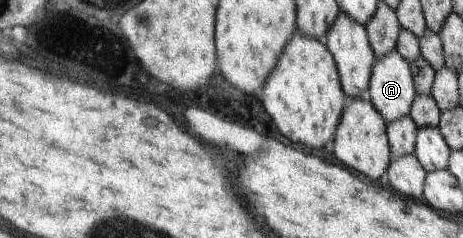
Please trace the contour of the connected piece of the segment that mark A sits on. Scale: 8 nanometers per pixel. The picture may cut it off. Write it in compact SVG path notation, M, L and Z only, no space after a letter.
M397 51L377 59L367 98L377 107L386 123L409 117L417 94L412 77L409 64Z

